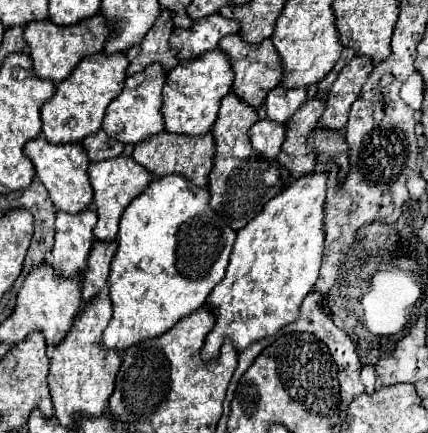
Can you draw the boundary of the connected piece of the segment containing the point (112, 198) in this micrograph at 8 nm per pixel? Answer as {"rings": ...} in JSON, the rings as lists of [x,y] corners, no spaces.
{"rings":[[[117,156],[117,158],[109,158],[109,160],[101,160],[101,162],[91,162],[89,164],[89,178],[91,178],[91,186],[93,186],[93,206],[97,208],[99,220],[95,224],[95,240],[101,242],[111,242],[117,238],[119,232],[119,218],[123,214],[123,210],[129,206],[129,202],[133,198],[137,198],[143,188],[153,180],[153,174],[149,174],[143,166],[139,166],[131,156]]]}

